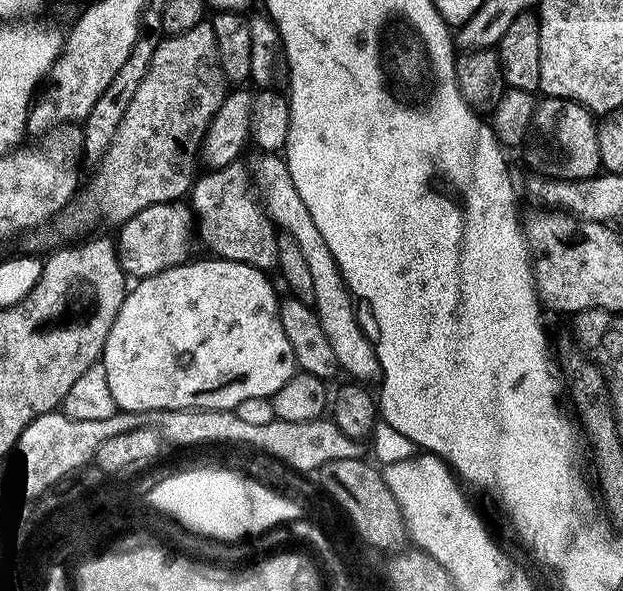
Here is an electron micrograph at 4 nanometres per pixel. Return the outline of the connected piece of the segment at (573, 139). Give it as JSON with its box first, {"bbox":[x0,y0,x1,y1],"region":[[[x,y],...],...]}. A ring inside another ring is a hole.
{"bbox":[523,97,601,182],"region":[[[542,97],[535,106],[533,128],[529,140],[523,147],[525,162],[534,175],[542,179],[558,178],[578,182],[584,178],[595,178],[601,170],[599,160],[599,122],[593,111],[580,106],[570,98]]]}

